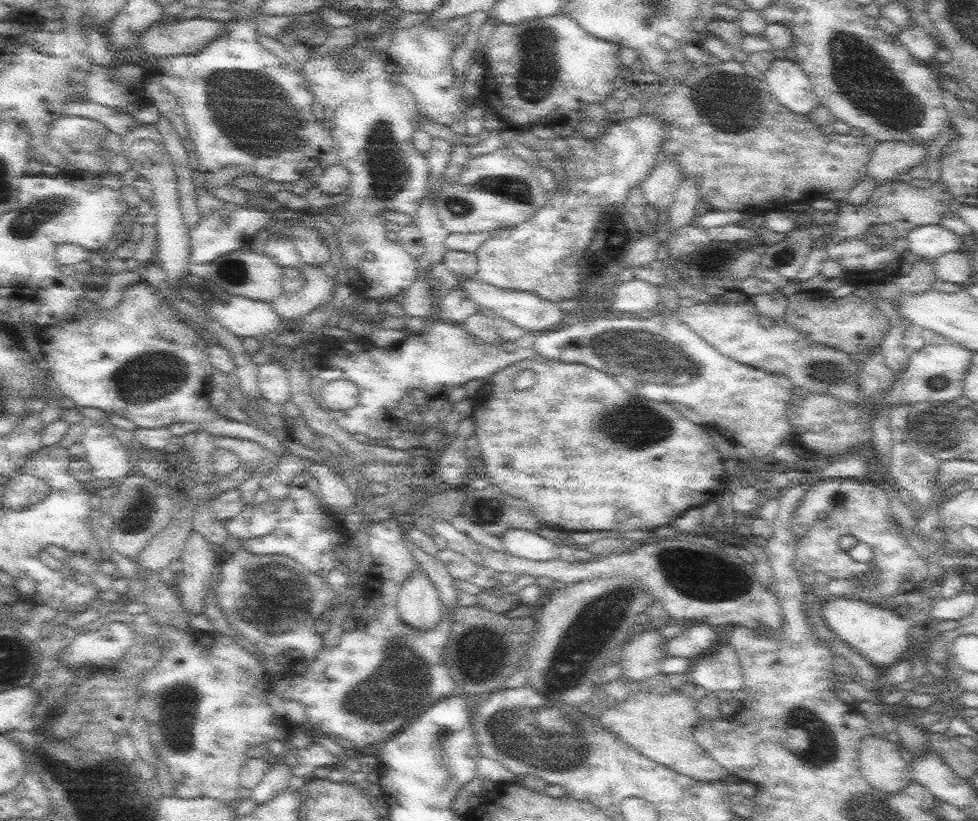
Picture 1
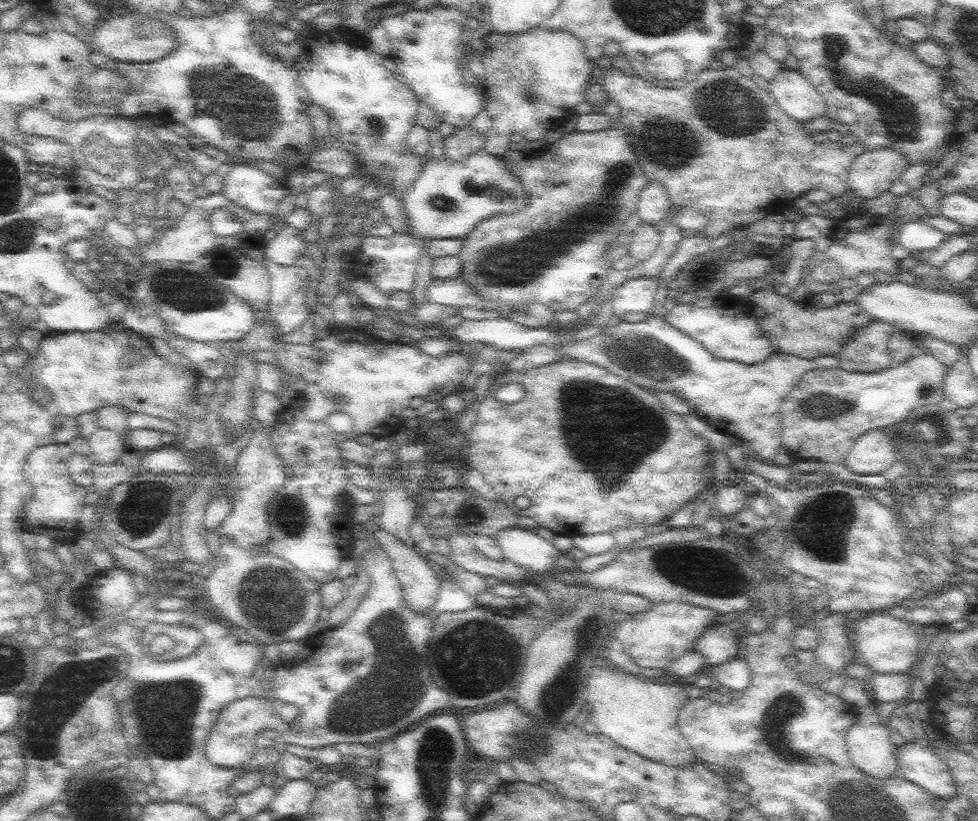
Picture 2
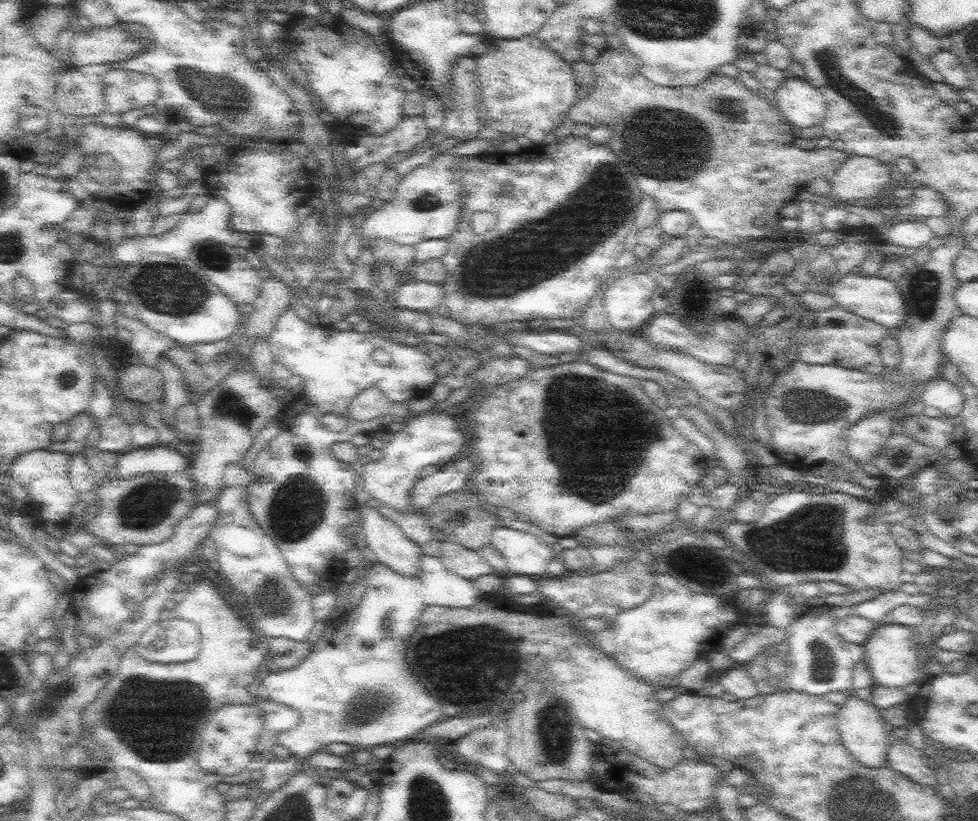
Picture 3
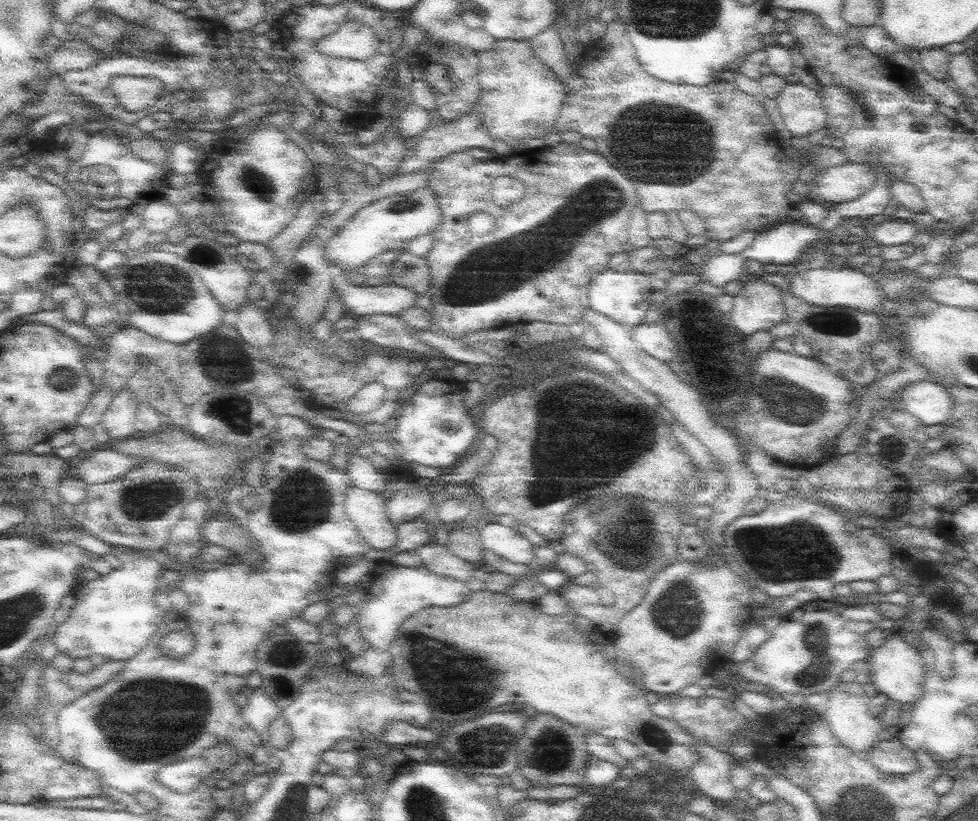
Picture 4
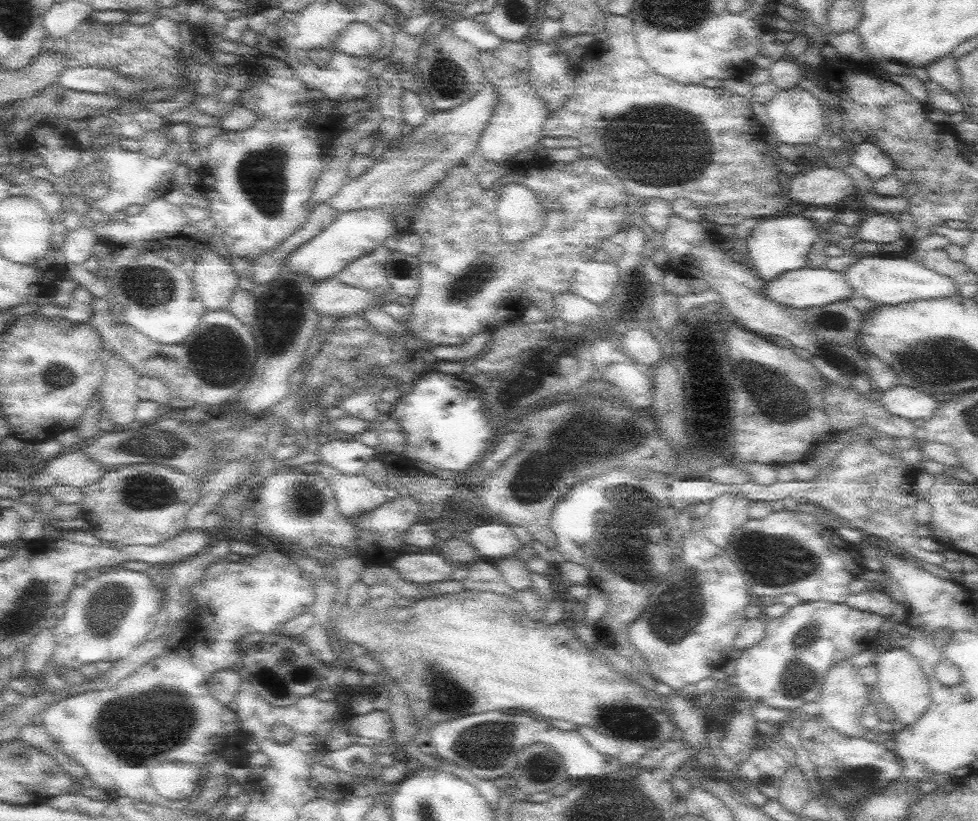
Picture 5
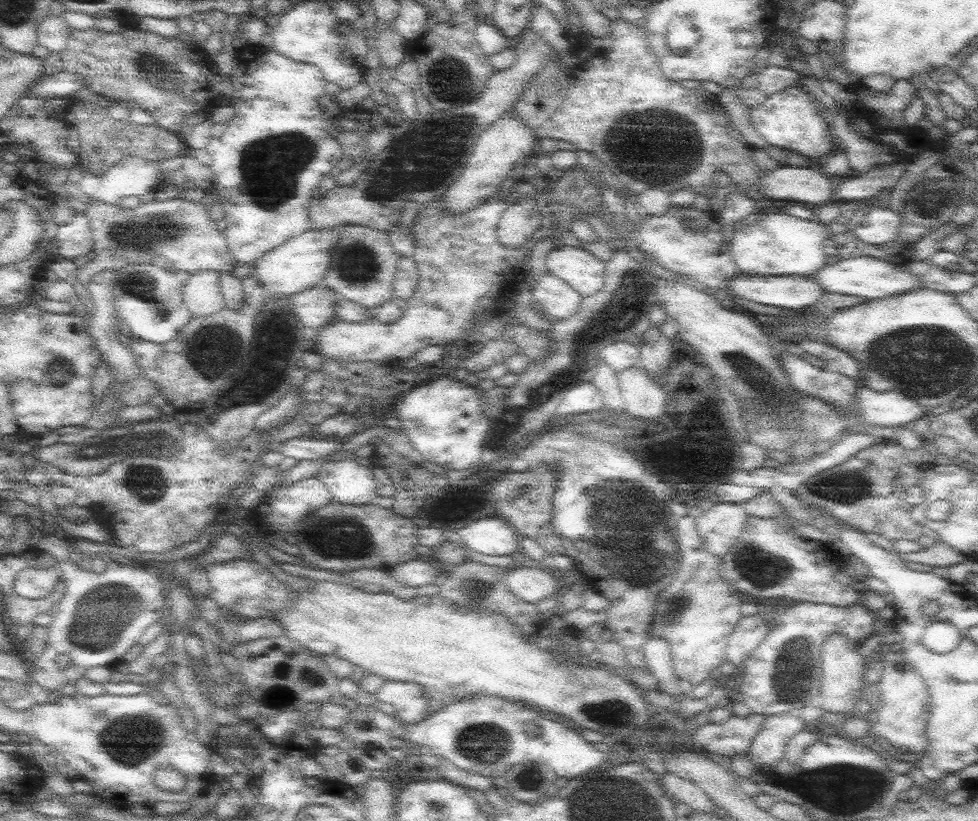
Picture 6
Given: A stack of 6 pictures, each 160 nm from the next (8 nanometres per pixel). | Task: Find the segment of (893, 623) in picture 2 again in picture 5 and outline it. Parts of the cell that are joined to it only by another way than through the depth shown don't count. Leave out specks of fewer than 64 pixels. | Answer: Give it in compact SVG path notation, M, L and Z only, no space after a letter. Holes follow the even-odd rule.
M882 644L875 657L878 667L877 689L894 712L894 720L901 721L905 728L920 720L930 704L930 684L915 656L904 647L887 647Z

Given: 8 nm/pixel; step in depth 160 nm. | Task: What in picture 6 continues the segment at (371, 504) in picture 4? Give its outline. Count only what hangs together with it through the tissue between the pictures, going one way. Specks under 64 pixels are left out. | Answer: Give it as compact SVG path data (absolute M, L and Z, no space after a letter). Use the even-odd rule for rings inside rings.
M355 458L324 460L316 475L331 492L334 504L362 506L374 502L377 497L377 482L372 469L356 462Z

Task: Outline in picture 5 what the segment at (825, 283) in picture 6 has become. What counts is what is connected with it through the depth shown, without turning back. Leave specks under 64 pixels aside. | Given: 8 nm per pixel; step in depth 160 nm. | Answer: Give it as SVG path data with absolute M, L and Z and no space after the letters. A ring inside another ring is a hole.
M868 256L841 272L853 286L856 296L873 300L874 305L896 305L903 302L928 300L930 298L948 298L959 294L958 285L947 276L926 268L920 258L910 256Z

